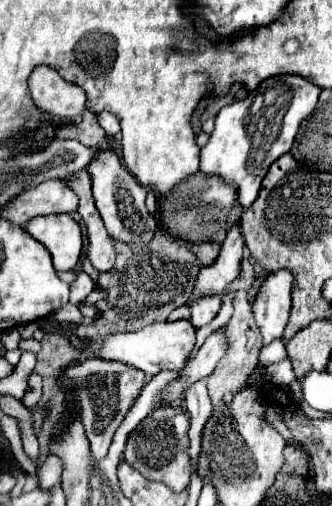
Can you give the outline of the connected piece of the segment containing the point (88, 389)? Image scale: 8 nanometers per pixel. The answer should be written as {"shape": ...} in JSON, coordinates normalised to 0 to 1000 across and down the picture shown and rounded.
{"shape":[[[259,709],[235,721],[205,721],[187,733],[187,765],[193,773],[205,769],[211,781],[223,781],[223,796],[241,808],[283,907],[307,907],[325,895],[325,883],[337,875],[355,840],[373,832],[410,785],[428,777],[434,757],[440,757],[434,733],[355,713]]]}

